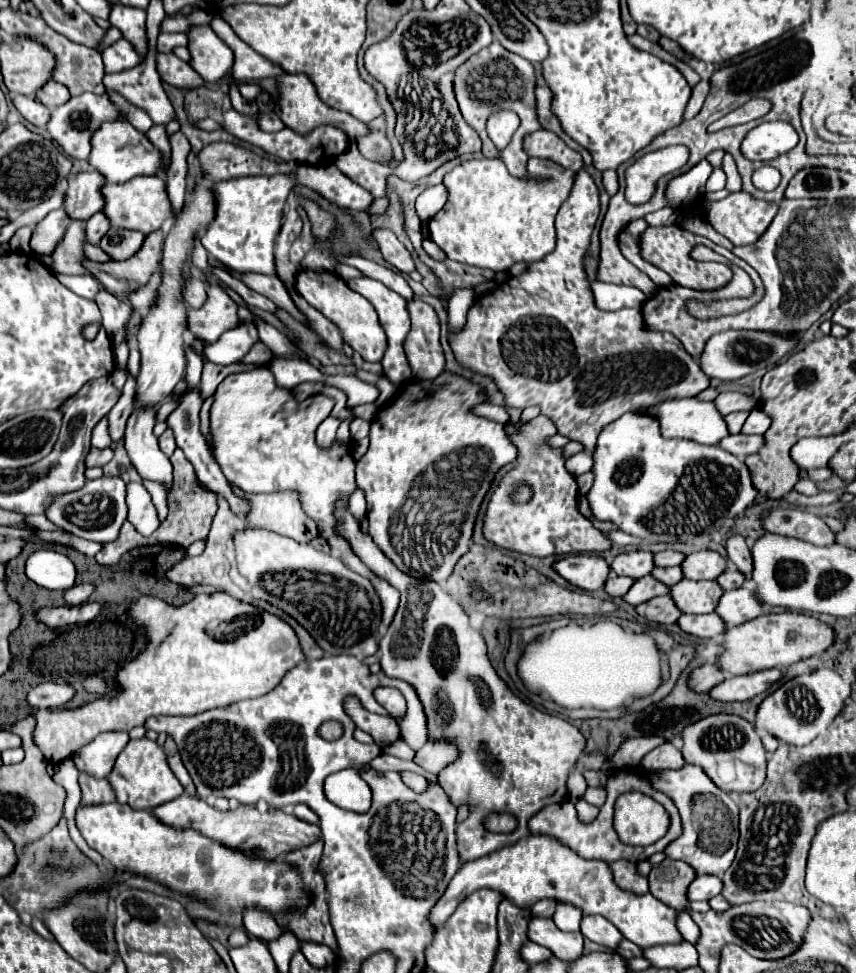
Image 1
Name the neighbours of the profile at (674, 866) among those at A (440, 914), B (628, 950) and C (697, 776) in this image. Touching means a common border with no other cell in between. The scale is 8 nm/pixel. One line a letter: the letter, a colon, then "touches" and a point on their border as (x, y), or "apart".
A: touches (663, 902)
B: apart
C: touches (684, 862)

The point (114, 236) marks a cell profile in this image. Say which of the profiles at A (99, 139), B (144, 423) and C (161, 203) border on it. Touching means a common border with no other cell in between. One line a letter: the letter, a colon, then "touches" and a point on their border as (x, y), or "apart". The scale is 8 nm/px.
A: apart
B: apart
C: touches (129, 229)

